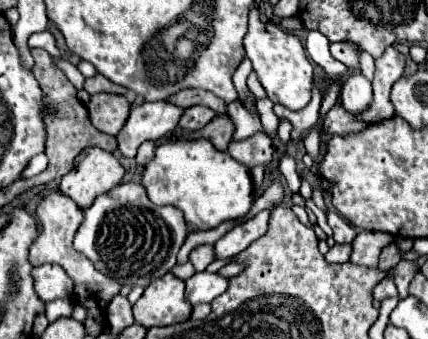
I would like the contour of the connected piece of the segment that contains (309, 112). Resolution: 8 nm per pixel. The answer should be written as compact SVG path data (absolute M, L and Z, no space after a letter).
M314 88L314 98L312 98L312 102L310 104L306 104L302 110L288 110L288 108L284 108L284 106L274 106L274 114L280 118L280 120L290 120L290 124L294 126L294 130L292 130L292 140L298 140L306 130L310 130L314 124L316 124L316 120L318 120L318 110L320 110L320 102L322 102L322 98L320 98L320 92L318 92L318 88Z

